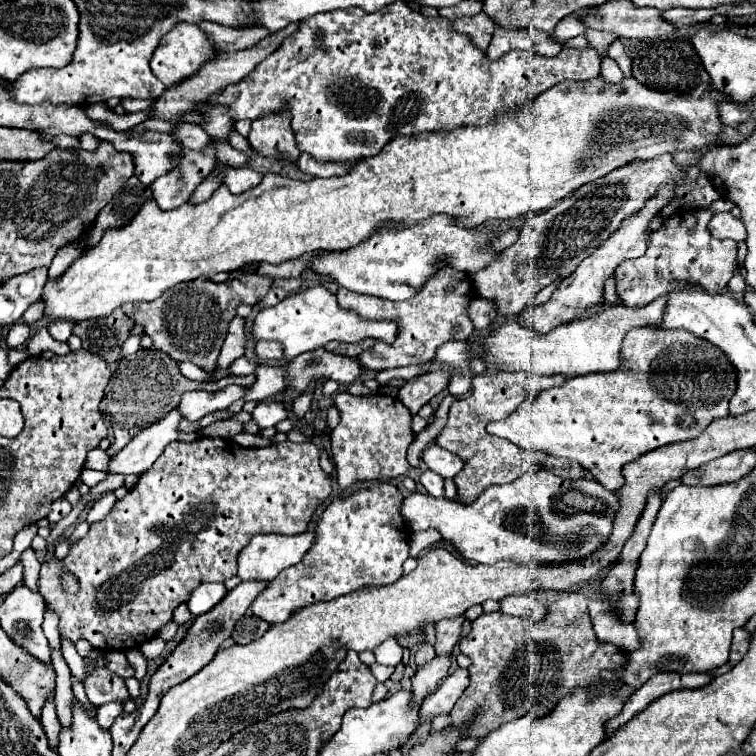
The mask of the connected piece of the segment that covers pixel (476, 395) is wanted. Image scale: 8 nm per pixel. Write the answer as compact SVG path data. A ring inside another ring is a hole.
M477 374L471 382L471 394L467 398L455 400L449 408L449 420L443 428L443 432L437 438L437 444L441 448L447 448L455 452L463 462L463 470L457 474L457 496L455 500L461 504L475 502L483 490L487 490L493 484L507 484L517 480L519 476L527 472L541 470L547 464L547 454L527 454L524 450L499 436L491 436L485 428L493 420L503 420L509 414L517 410L517 406L539 394L547 386L561 386L567 380L567 376L551 376L551 378L539 378L531 374ZM549 380L549 384L545 384Z

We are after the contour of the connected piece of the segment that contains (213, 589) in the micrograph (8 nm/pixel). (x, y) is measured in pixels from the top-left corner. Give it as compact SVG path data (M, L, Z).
M203 584L195 588L195 594L191 594L191 600L187 602L193 616L201 616L209 612L213 606L217 606L227 594L225 584Z

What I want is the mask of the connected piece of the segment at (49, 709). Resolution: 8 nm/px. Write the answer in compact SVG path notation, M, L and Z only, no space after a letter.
M51 700L51 702L47 702L47 706L43 706L41 724L43 724L45 736L47 736L47 740L49 740L49 748L51 748L53 752L57 752L61 726L59 726L59 720L57 720L57 714L55 714L55 702L53 702L53 700Z

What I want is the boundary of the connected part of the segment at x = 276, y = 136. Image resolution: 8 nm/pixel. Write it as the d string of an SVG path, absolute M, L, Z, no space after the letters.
M287 110L255 120L247 142L263 158L295 162L301 154L291 134L291 114Z

